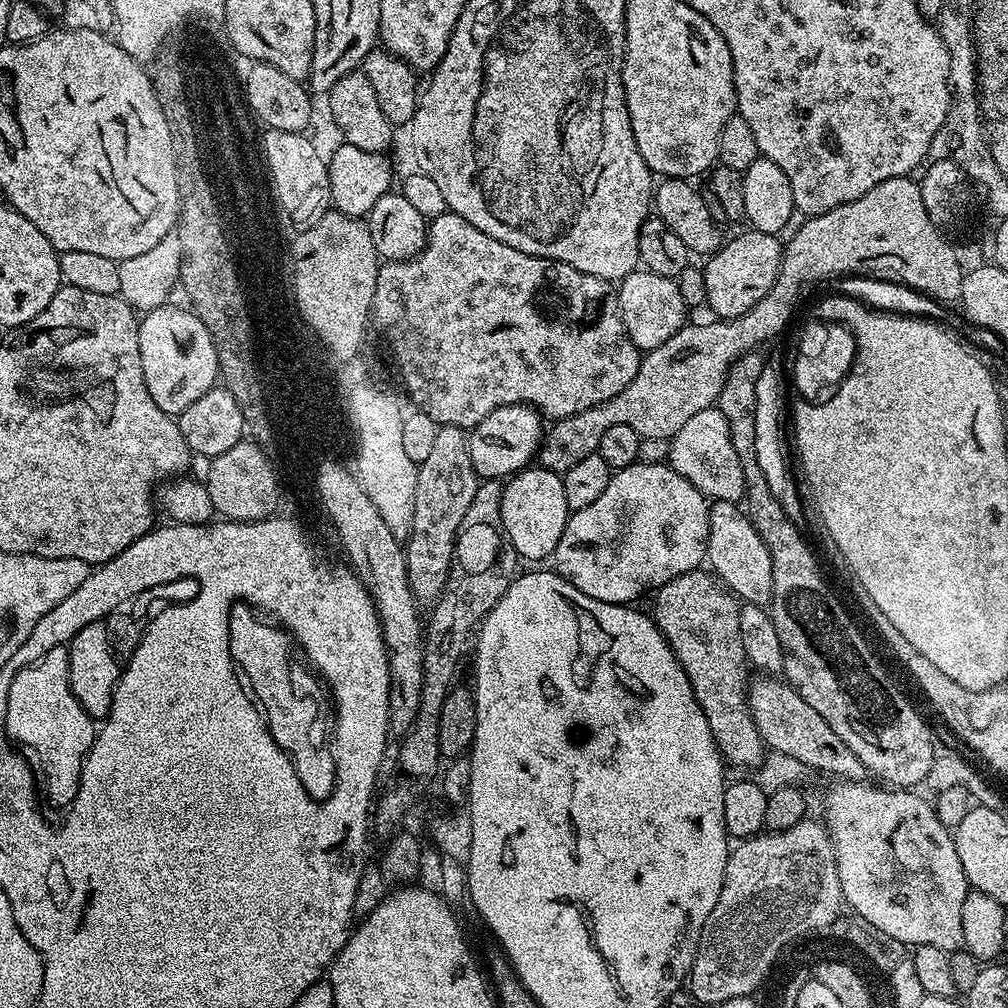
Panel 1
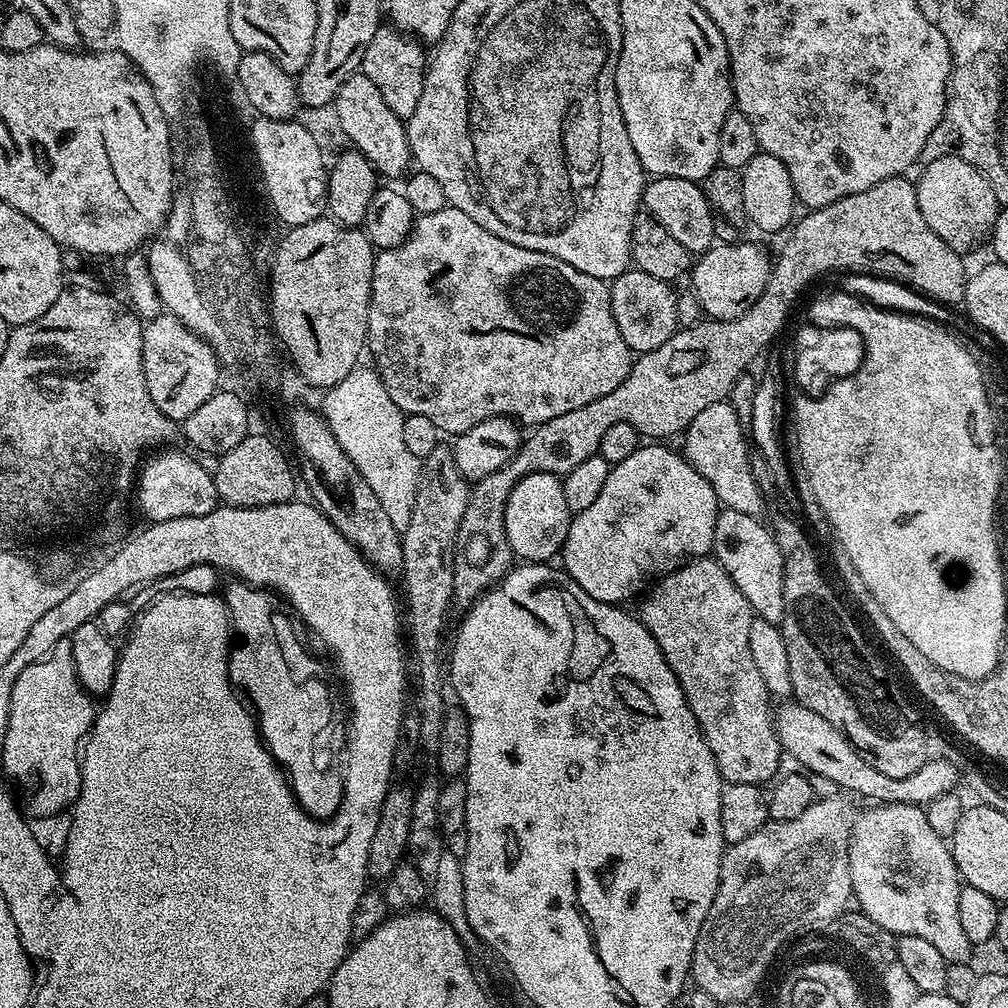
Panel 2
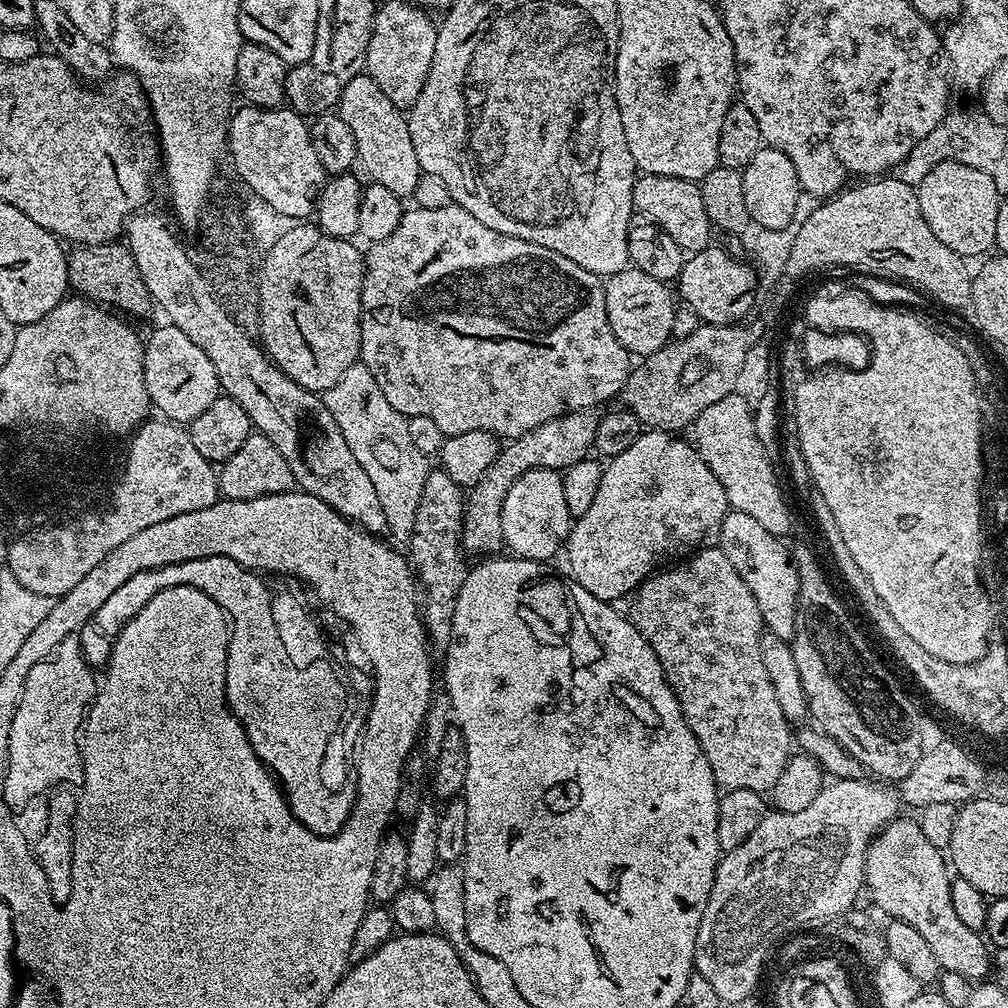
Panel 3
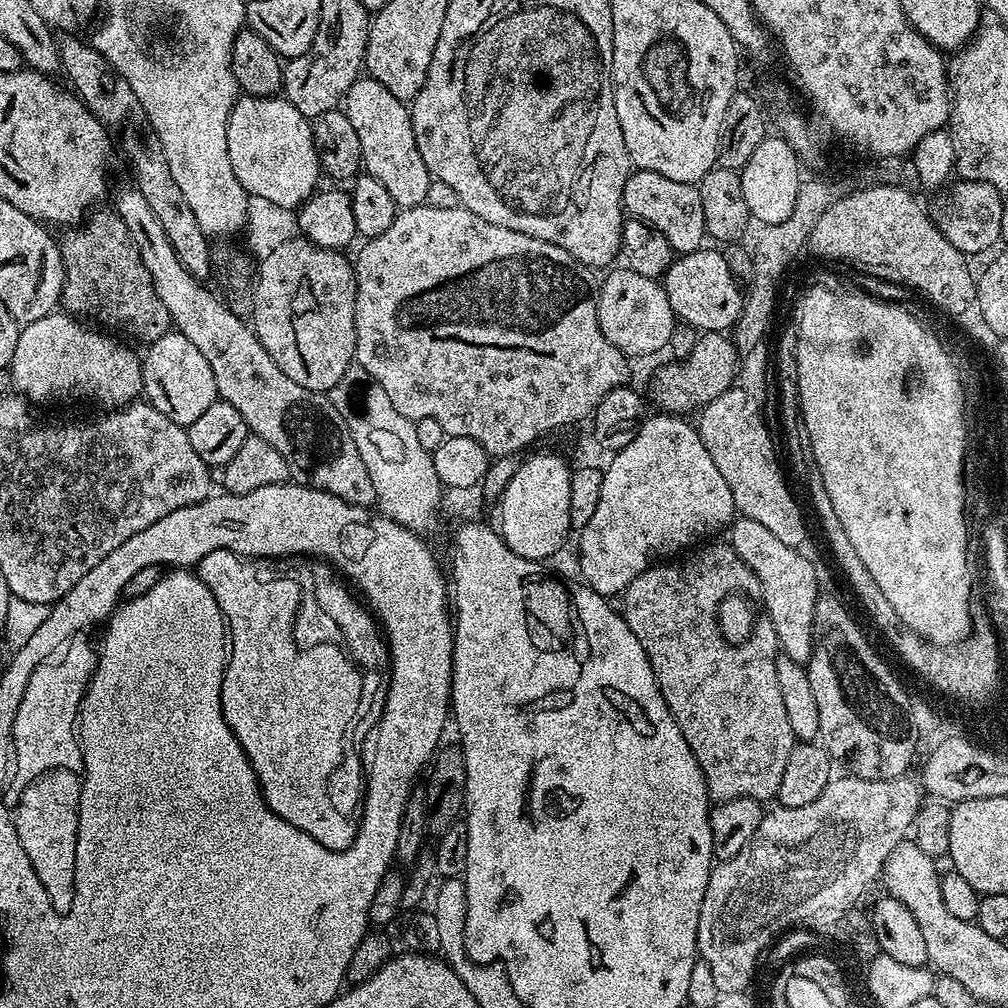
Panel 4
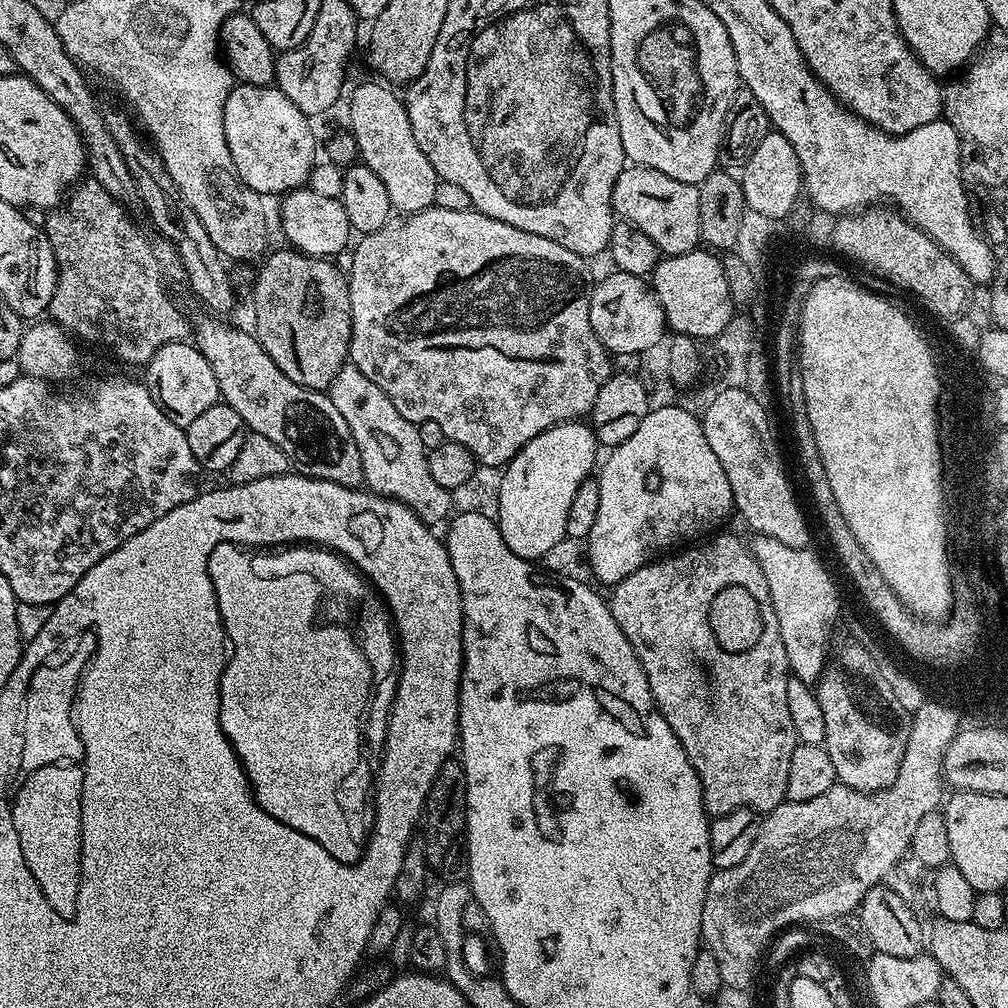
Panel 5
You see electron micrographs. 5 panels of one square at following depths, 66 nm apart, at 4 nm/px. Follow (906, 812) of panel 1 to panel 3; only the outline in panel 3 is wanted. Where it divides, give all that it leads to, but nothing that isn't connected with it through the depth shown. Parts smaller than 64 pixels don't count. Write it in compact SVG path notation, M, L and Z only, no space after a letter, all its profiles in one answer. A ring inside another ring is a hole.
M904 819L890 821L873 836L868 845L864 877L868 883L871 903L881 907L885 917L914 926L914 930L926 938L930 950L934 950L934 958L938 958L943 971L962 974L973 982L983 981L987 977L984 975L990 972L990 948L981 933L958 922L958 913L950 902L953 877L945 853L935 848L922 834L915 819Z

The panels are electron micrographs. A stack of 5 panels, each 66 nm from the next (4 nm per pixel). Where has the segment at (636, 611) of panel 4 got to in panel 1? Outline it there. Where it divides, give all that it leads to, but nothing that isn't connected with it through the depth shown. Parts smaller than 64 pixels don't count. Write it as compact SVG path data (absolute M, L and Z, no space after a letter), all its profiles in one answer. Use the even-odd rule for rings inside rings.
M708 570L687 572L661 588L655 589L656 601L650 607L650 615L655 620L658 630L666 638L670 650L678 658L682 670L686 670L686 678L690 678L690 686L694 690L694 698L698 698L698 706L706 714L706 722L710 722L710 730L716 739L720 755L729 765L736 768L755 770L764 762L766 745L754 726L754 718L748 709L748 685L750 683L749 665L742 650L742 633L738 627L741 605L715 575Z

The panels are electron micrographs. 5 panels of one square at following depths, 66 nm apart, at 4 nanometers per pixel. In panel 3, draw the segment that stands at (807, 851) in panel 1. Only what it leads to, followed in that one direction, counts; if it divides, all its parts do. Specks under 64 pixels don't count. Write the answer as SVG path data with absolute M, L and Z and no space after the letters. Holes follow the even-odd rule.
M868 778L859 780L833 779L831 782L825 783L818 798L814 798L814 802L810 802L810 806L806 806L806 810L798 810L797 812L769 811L768 815L762 818L762 822L758 822L758 830L754 830L754 834L750 834L750 838L746 838L746 842L742 842L742 846L721 855L720 865L714 874L714 886L710 886L710 898L706 902L706 910L702 914L702 926L698 926L698 938L694 946L694 972L710 982L711 988L718 994L721 1002L725 1005L730 1004L730 1006L737 1006L740 1003L741 996L744 996L756 981L757 968L760 968L761 957L764 956L765 949L771 942L777 940L781 933L788 932L788 928L798 928L801 924L807 924L810 920L829 916L829 913L839 912L846 904L849 904L853 892L856 892L856 885L864 876L868 845L871 844L873 836L877 835L880 829L886 827L890 821L901 815L902 801L893 789L891 792L888 788L891 787L887 783L873 782Z

